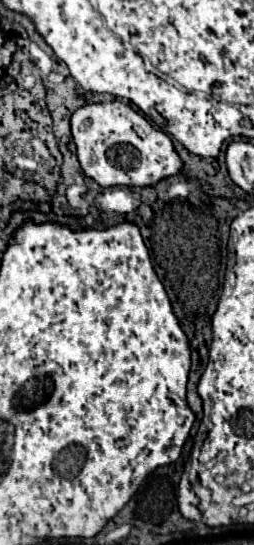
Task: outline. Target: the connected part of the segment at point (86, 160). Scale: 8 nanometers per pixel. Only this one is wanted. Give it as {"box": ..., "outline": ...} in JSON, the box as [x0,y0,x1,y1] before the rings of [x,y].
{"box":[71,100,183,188],"outline":[[[119,100],[87,104],[83,108],[77,108],[71,116],[71,134],[73,134],[73,142],[77,146],[81,170],[85,172],[85,176],[93,178],[103,188],[109,188],[109,186],[153,186],[167,176],[175,176],[183,166],[179,154],[173,148],[171,138],[167,134],[155,130],[145,120],[145,116],[141,116],[129,104],[123,104]]]}

